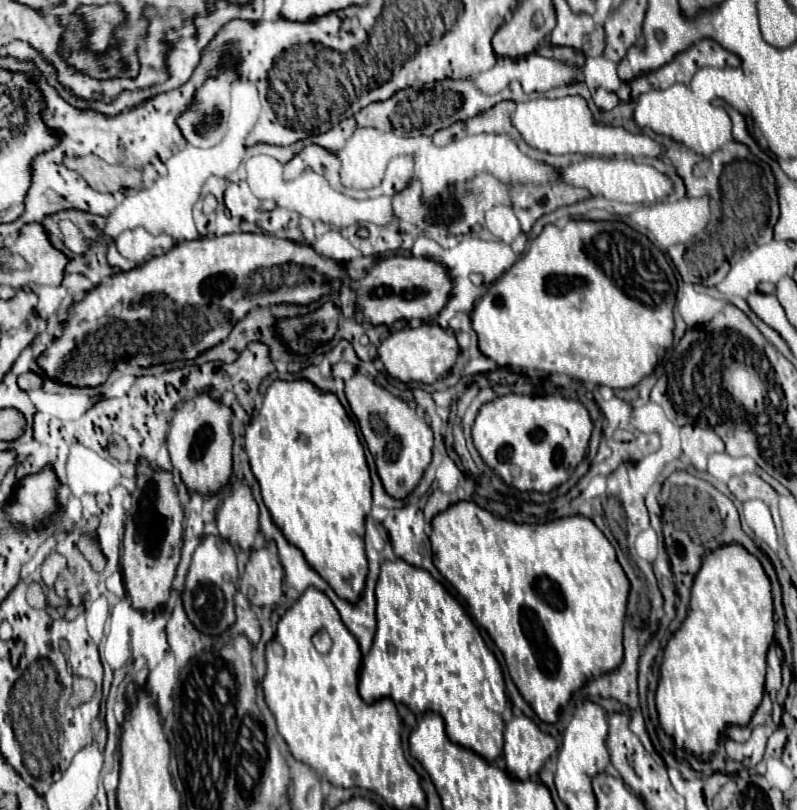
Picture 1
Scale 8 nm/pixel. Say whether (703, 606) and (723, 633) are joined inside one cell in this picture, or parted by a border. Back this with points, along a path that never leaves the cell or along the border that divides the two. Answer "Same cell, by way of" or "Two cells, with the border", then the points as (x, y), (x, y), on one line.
Same cell, by way of (716, 616)

